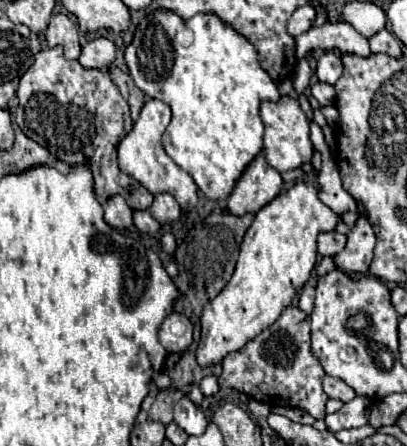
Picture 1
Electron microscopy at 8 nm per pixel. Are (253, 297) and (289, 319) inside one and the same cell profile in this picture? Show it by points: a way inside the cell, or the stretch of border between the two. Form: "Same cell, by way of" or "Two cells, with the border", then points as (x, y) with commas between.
Two cells, with the border (221, 364), (230, 352), (242, 350), (258, 334), (261, 334), (272, 324), (275, 324), (284, 308), (291, 305)

